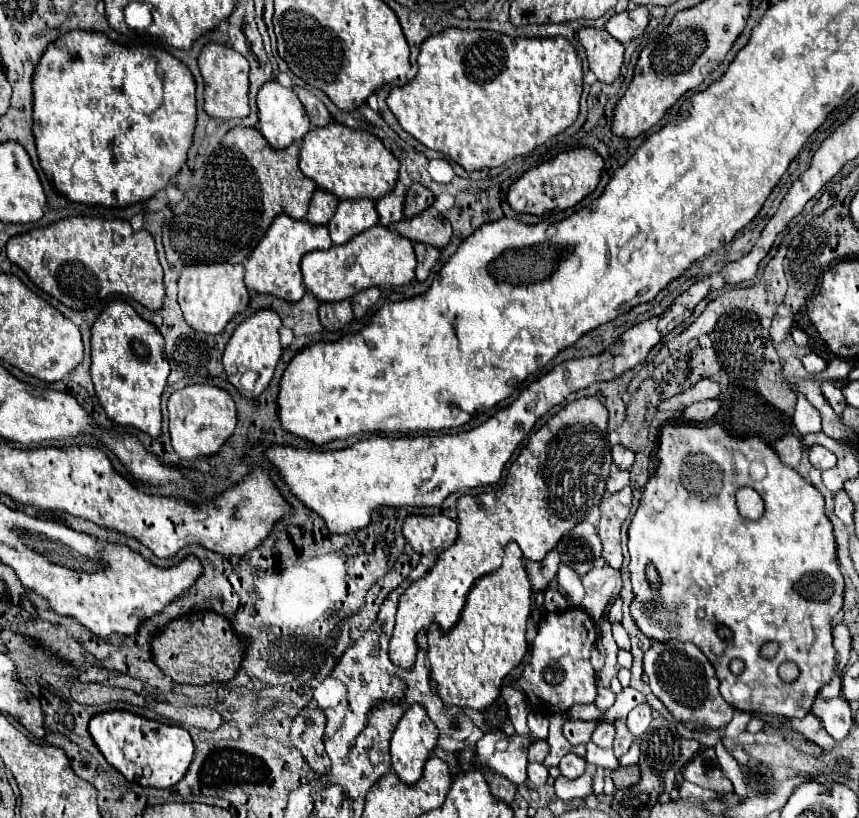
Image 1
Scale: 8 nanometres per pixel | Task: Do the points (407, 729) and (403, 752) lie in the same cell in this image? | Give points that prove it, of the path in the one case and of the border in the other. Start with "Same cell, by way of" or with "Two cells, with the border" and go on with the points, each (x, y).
Same cell, by way of (405, 741)

